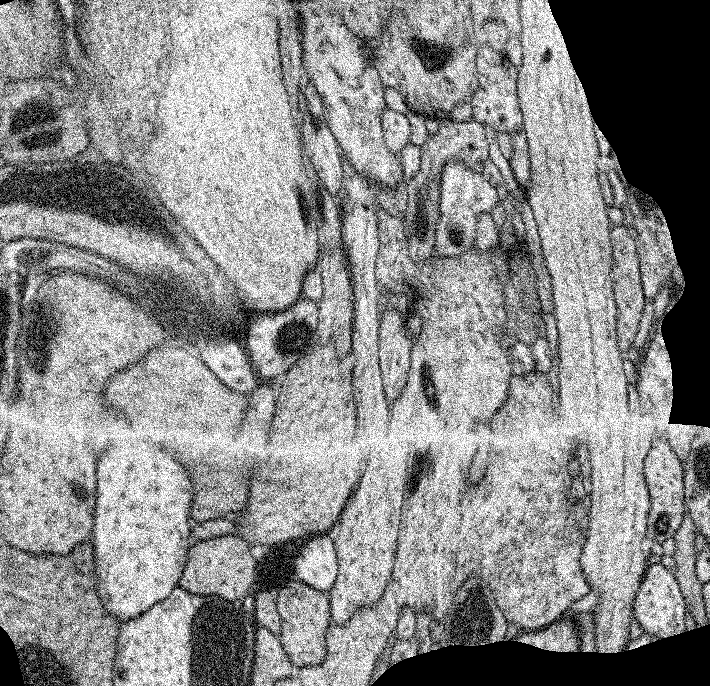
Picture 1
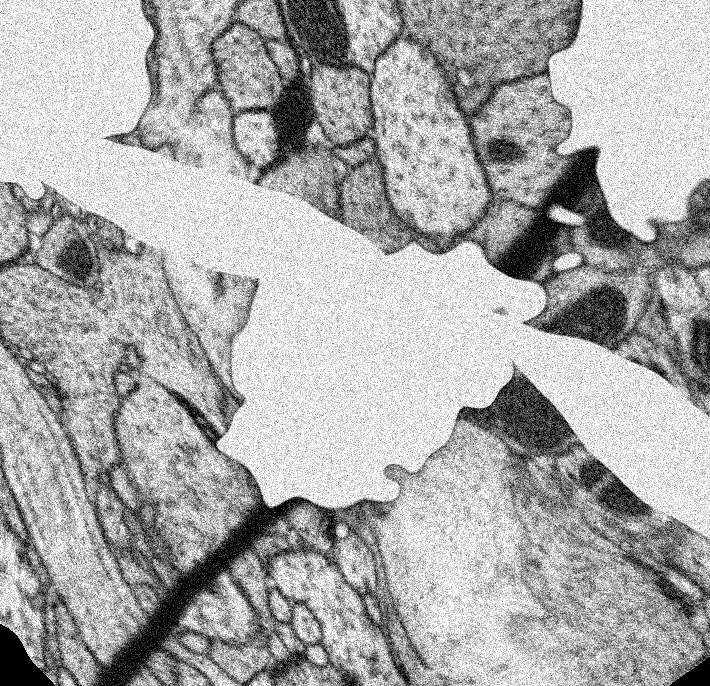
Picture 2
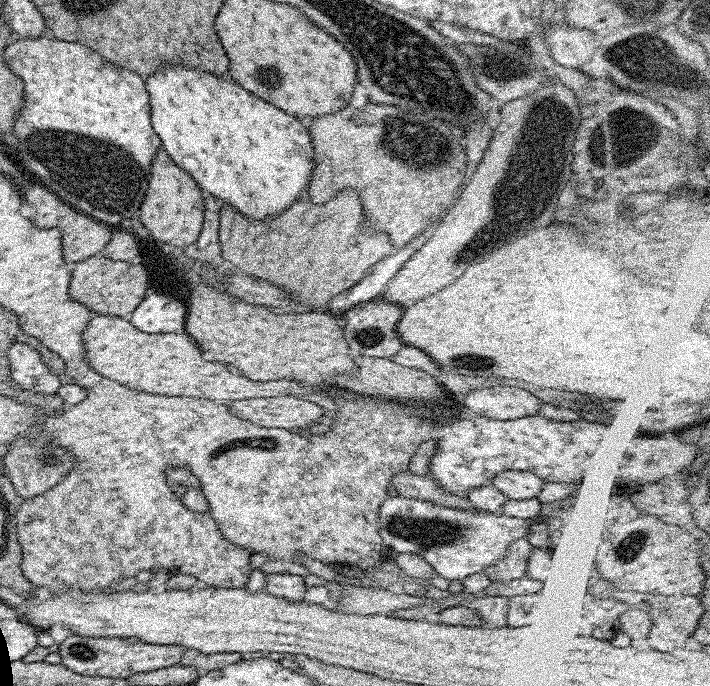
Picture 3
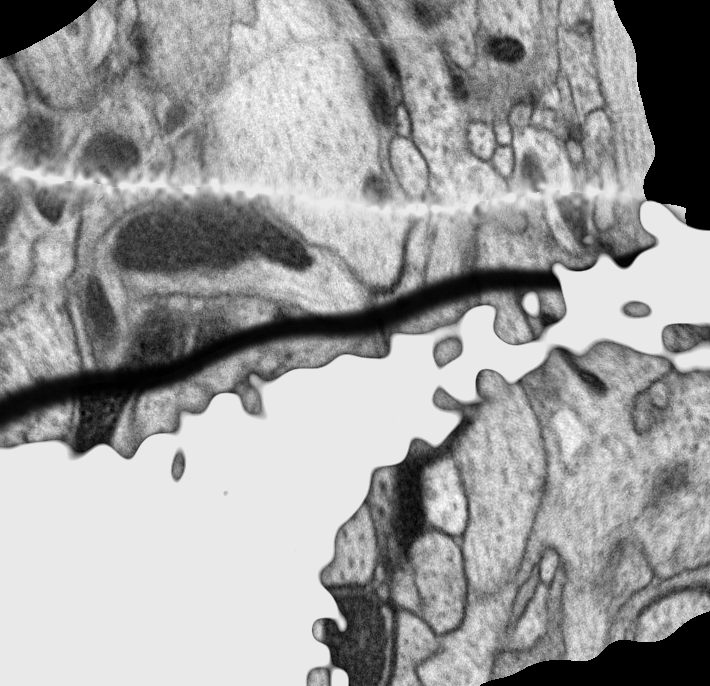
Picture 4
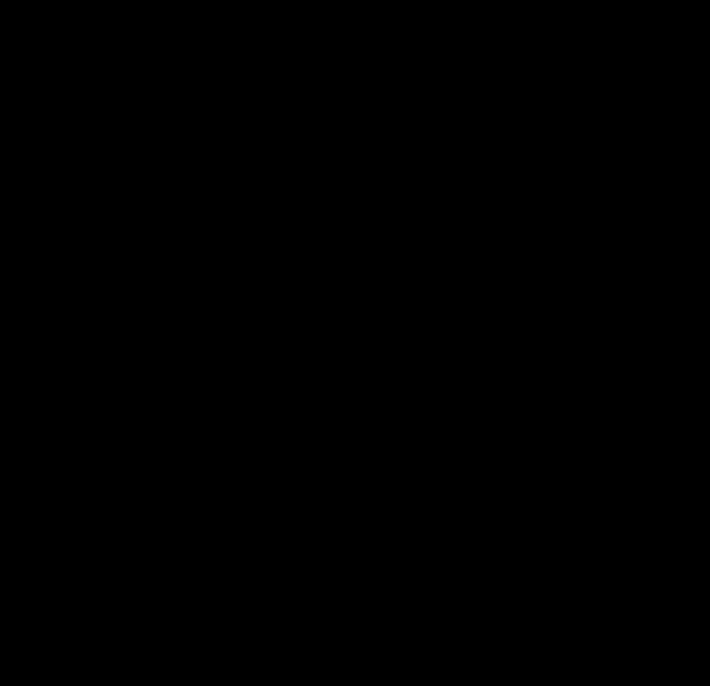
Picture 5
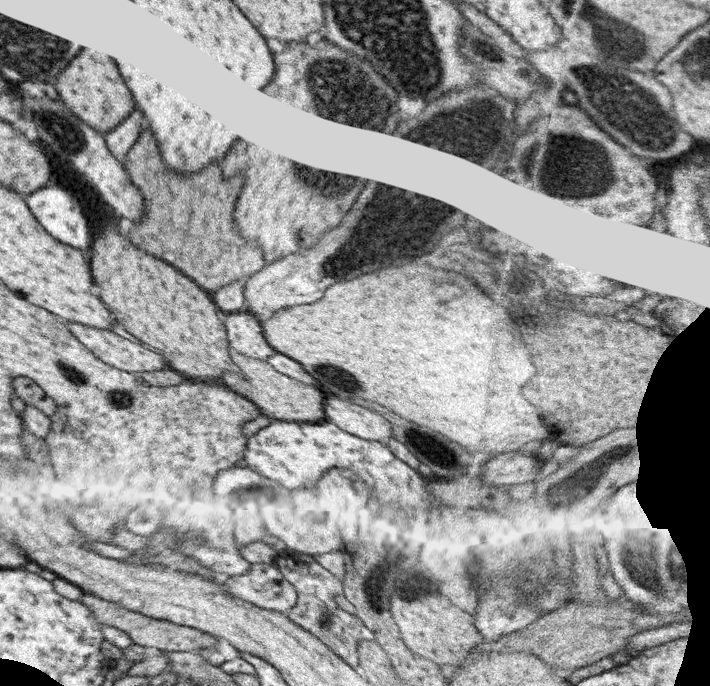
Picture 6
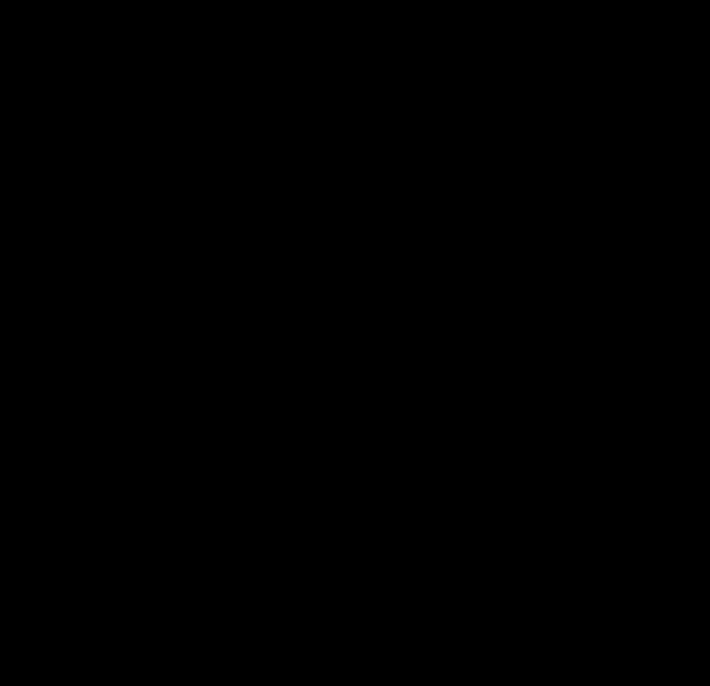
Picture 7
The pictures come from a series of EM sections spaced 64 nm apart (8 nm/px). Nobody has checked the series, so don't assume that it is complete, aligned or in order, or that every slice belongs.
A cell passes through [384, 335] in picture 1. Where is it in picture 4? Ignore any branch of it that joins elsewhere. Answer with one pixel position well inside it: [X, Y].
[508, 324]

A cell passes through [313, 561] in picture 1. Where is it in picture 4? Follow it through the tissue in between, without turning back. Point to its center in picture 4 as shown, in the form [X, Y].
[444, 503]

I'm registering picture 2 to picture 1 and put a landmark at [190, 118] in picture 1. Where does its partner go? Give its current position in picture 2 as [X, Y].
[480, 512]

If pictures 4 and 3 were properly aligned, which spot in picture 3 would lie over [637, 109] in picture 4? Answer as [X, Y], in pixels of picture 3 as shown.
[493, 661]

